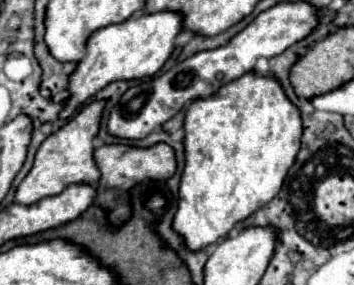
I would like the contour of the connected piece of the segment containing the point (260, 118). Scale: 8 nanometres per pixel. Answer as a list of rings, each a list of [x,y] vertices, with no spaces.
[[[255,70],[239,80],[221,86],[209,98],[197,98],[187,106],[185,116],[185,170],[179,184],[179,210],[173,228],[185,236],[191,250],[201,250],[215,244],[239,220],[251,216],[257,208],[265,206],[281,190],[289,166],[301,148],[301,110],[287,98],[281,82],[273,76],[259,76]]]

